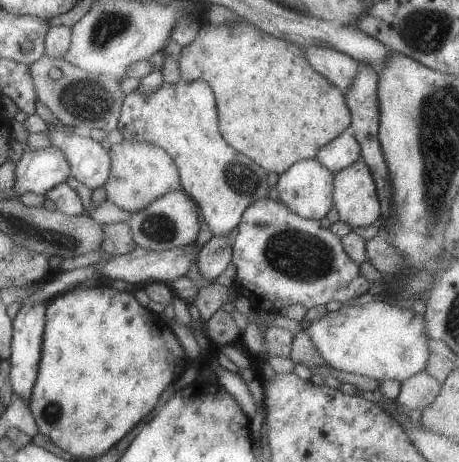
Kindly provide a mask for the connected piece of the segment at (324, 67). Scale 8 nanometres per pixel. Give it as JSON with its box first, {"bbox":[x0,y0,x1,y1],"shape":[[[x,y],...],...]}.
{"bbox":[303,46,360,97],"shape":[[[312,46],[303,48],[303,51],[312,69],[322,75],[328,83],[332,83],[336,89],[340,89],[342,97],[346,97],[346,91],[352,85],[352,79],[358,73],[360,63],[334,49]]]}

